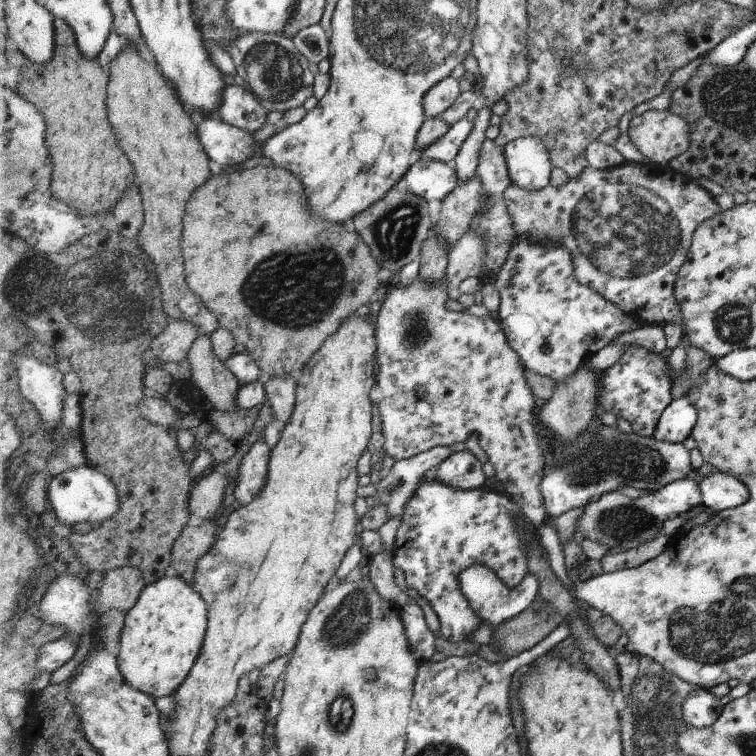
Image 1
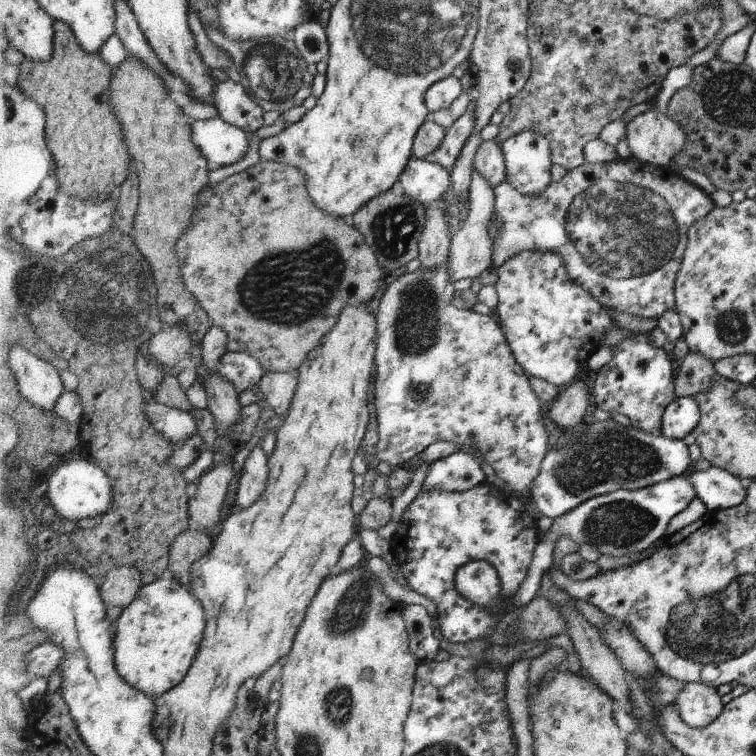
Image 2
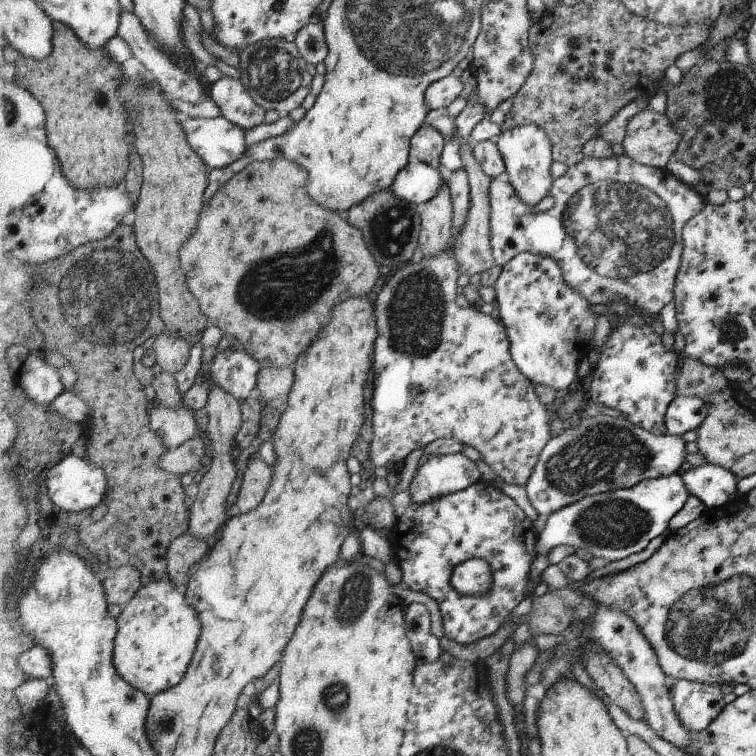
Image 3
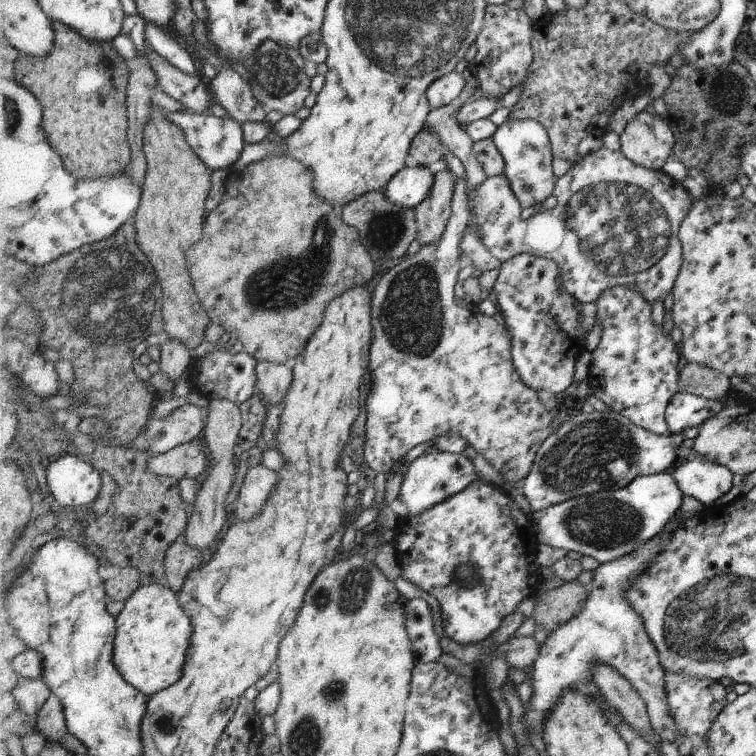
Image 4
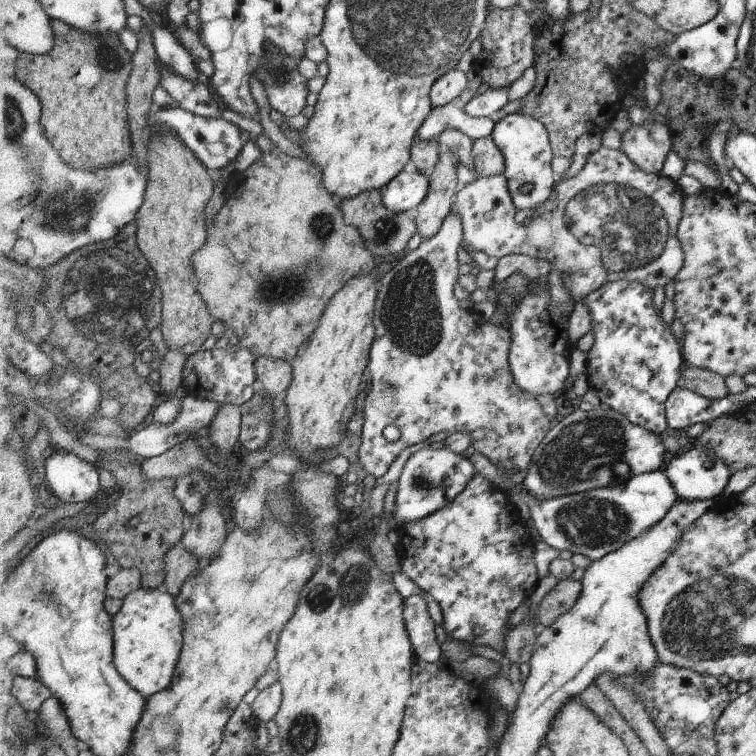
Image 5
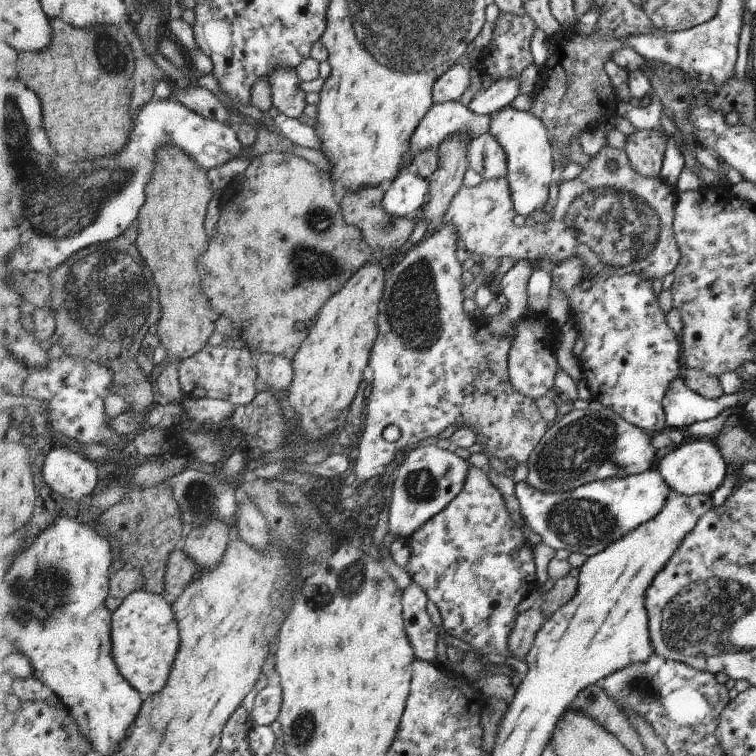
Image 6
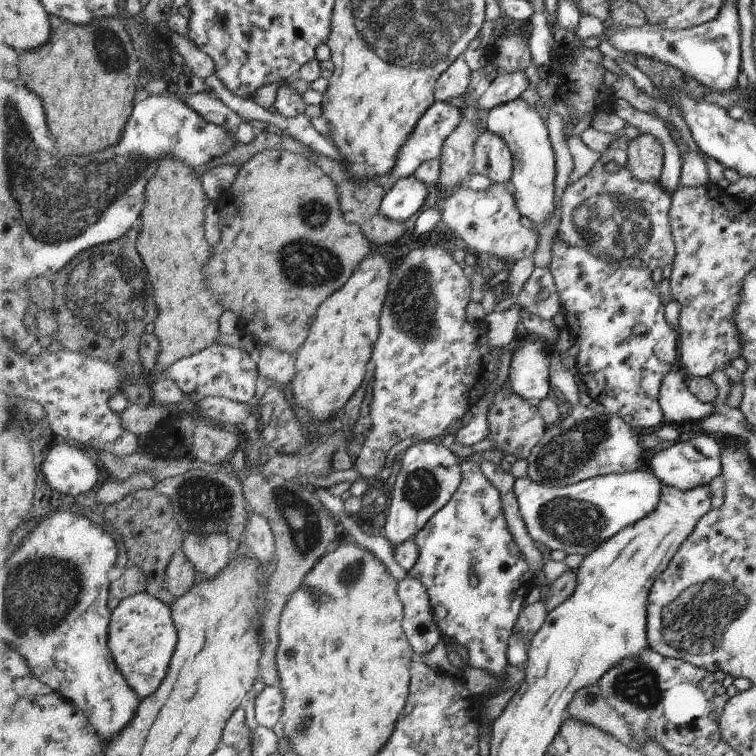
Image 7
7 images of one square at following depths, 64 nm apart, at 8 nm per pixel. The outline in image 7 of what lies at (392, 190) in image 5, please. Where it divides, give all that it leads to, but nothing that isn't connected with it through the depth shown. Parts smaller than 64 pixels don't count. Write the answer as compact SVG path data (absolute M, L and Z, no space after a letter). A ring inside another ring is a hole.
M414 175L400 178L381 200L382 214L394 222L406 223L410 216L414 216L424 206L428 196L426 187Z

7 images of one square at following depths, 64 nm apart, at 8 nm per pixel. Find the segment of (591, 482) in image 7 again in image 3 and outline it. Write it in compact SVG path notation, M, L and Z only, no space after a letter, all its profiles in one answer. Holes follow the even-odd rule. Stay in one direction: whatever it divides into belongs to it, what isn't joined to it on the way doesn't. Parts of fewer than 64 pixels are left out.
M672 474L658 479L642 480L631 488L623 487L583 497L550 513L544 530L537 535L537 556L532 564L527 596L536 595L541 590L540 578L550 565L547 555L551 549L571 546L573 550L587 551L592 557L602 558L608 563L624 559L643 551L657 540L668 529L670 520L682 509L689 495L680 474Z

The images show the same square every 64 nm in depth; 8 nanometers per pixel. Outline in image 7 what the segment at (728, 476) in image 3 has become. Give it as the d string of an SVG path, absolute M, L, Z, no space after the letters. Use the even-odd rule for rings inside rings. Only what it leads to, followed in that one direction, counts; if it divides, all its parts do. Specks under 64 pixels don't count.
M698 434L692 436L690 440L675 442L672 446L656 452L651 458L646 460L645 468L652 474L656 474L662 485L674 487L676 490L692 490L696 486L710 486L714 478L722 474L721 445L709 434Z

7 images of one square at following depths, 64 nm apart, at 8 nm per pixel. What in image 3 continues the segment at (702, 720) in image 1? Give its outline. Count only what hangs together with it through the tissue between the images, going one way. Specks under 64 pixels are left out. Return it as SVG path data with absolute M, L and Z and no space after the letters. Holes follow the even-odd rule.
M672 679L670 686L673 710L681 726L692 733L702 733L720 716L724 696L720 685L688 679Z

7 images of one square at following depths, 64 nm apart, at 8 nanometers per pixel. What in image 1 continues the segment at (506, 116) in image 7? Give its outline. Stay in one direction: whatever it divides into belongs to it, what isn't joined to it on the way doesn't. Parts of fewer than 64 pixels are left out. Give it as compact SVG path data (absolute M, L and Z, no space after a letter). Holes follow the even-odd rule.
M519 137L506 145L503 151L513 185L538 191L550 184L551 155L542 140Z

